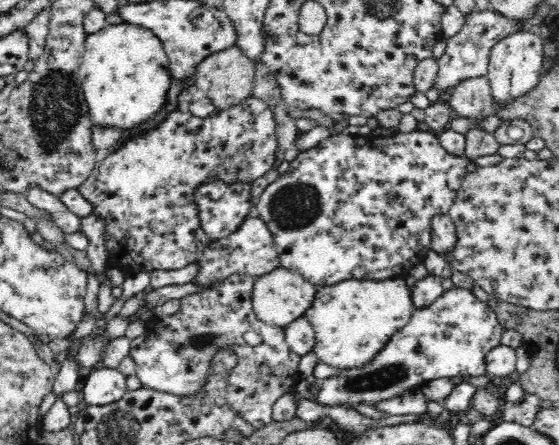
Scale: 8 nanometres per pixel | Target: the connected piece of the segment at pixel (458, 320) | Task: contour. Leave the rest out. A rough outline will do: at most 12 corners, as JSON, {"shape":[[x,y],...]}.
{"shape":[[454,286],[371,364],[319,380],[326,407],[486,376],[505,328]]}

